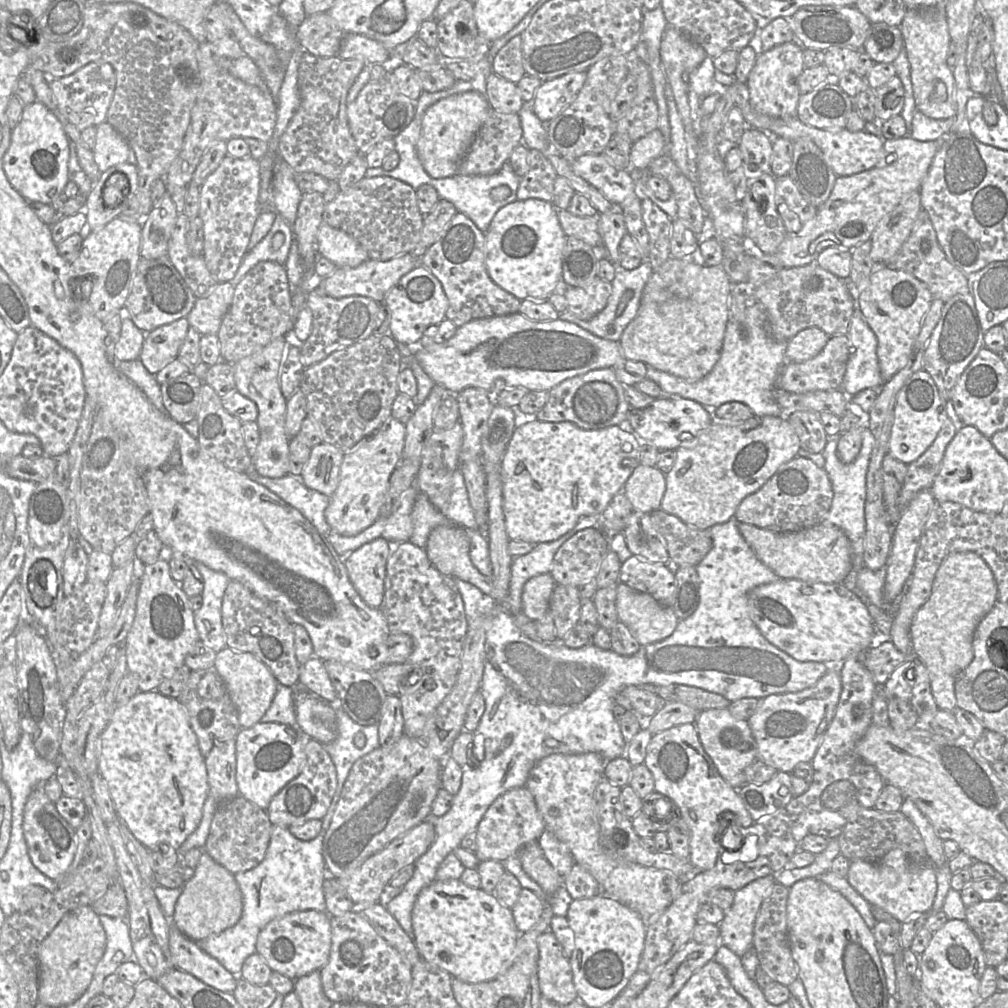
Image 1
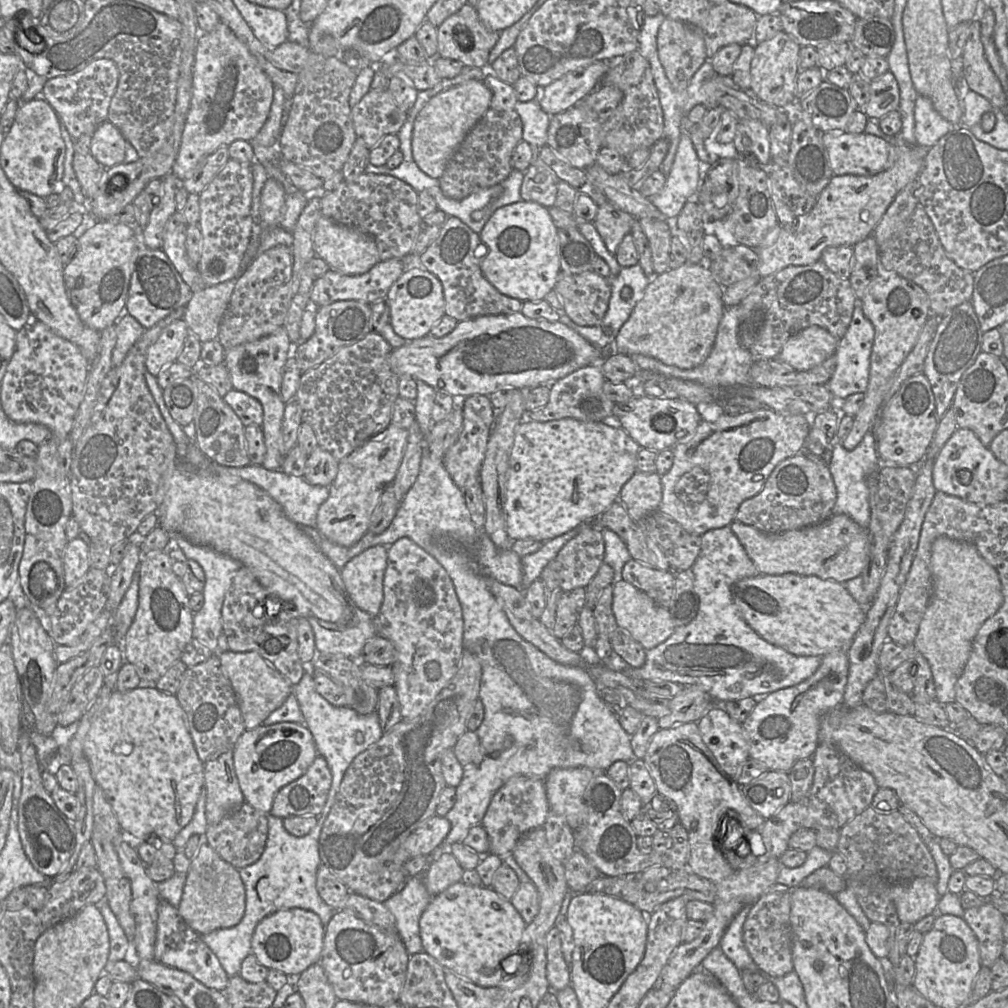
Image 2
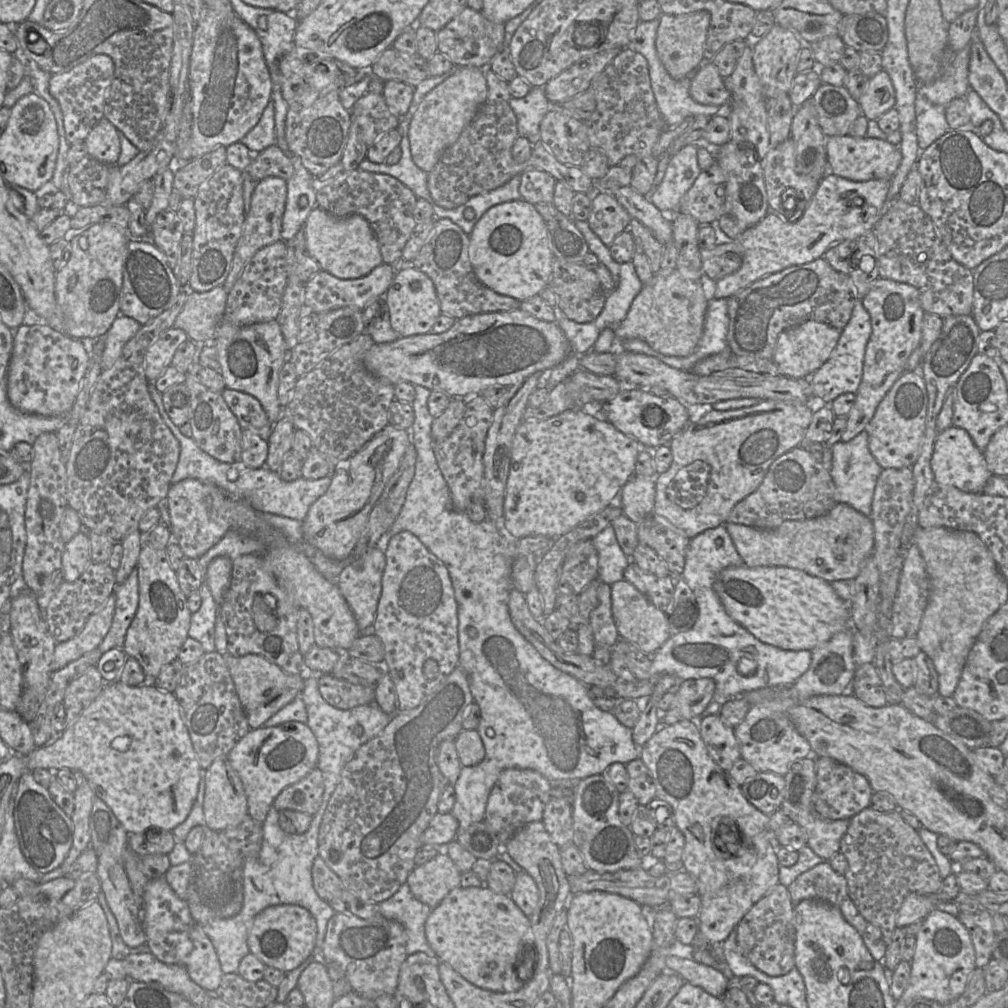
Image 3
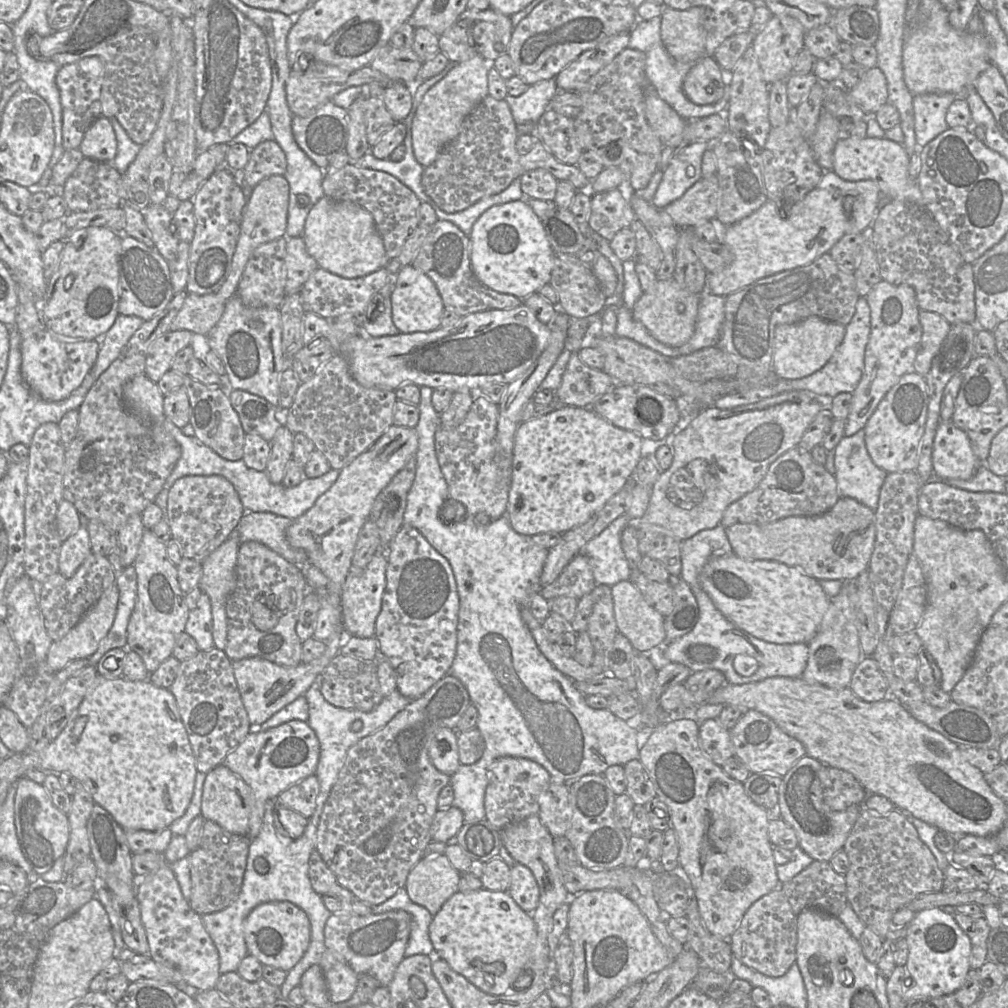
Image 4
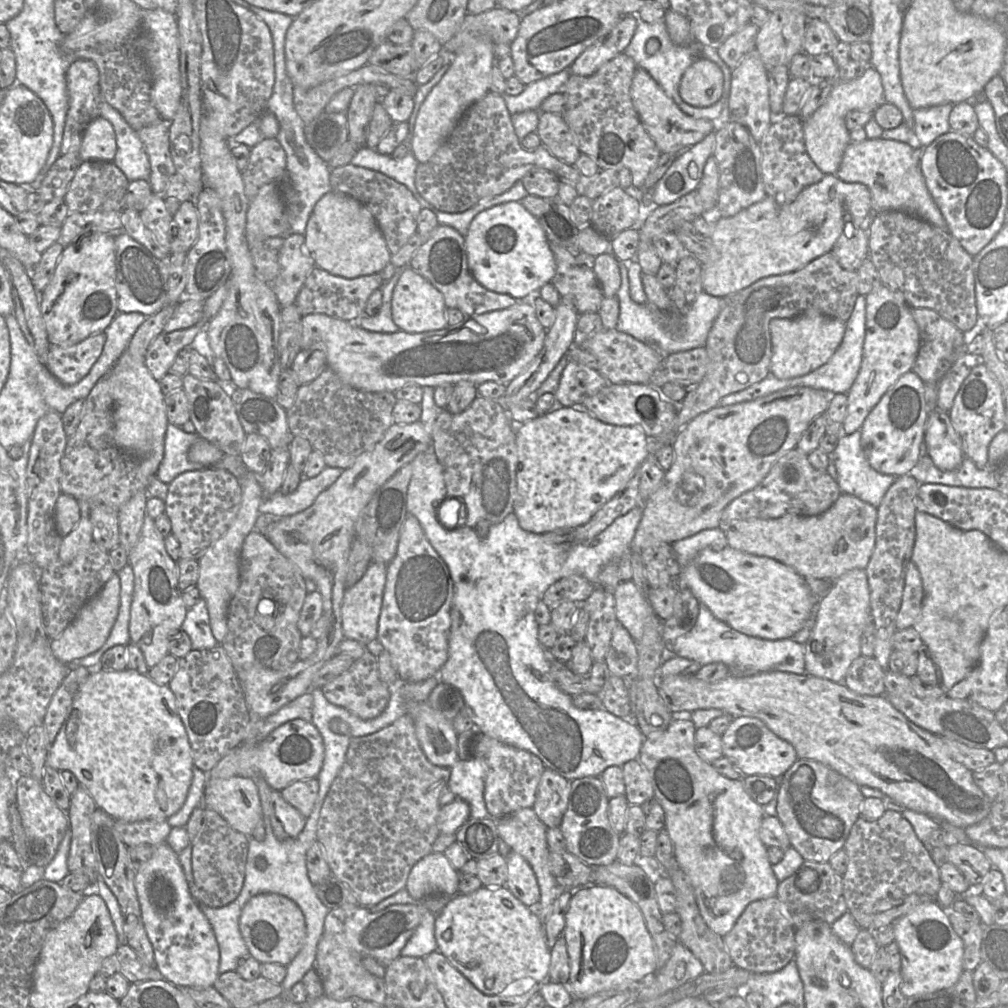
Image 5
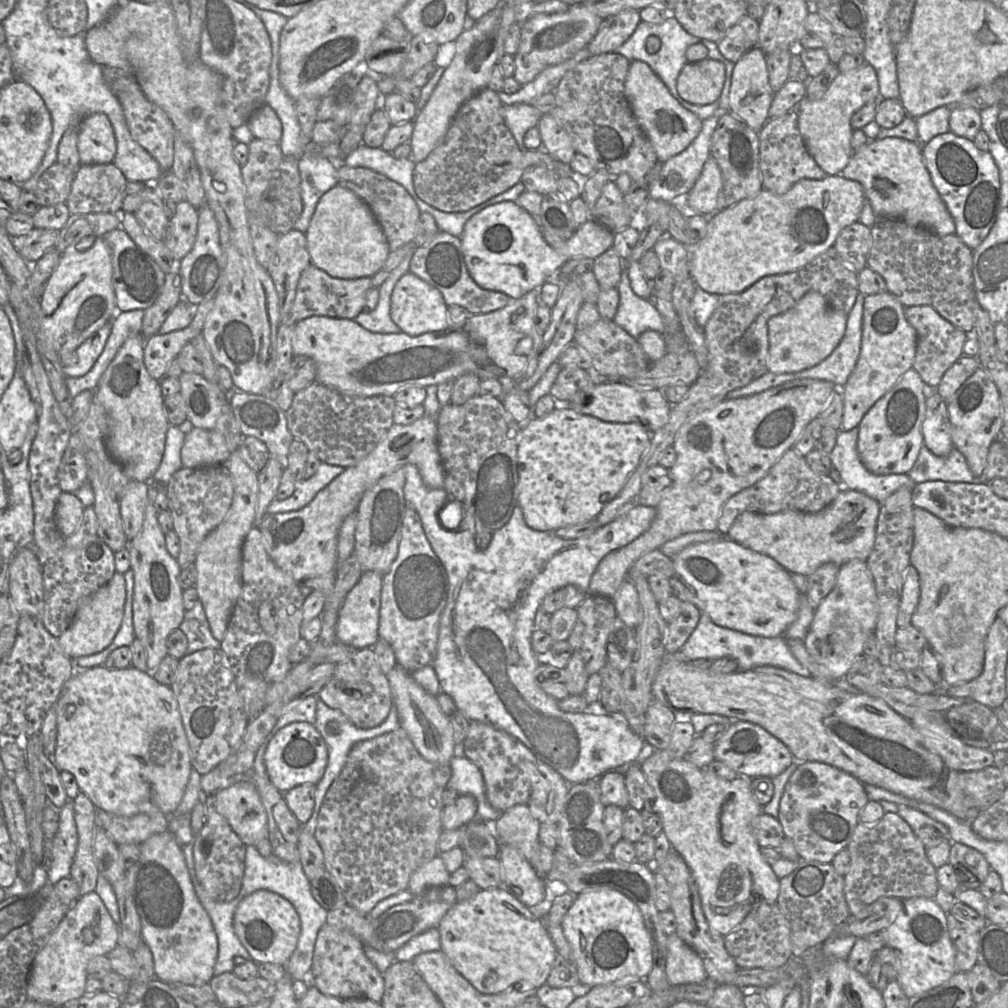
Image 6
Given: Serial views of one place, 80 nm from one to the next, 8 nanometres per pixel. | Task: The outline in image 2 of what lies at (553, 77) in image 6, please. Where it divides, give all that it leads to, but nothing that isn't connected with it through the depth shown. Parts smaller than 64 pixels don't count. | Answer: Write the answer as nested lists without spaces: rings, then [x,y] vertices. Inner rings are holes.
[[[537,99],[527,102],[517,101],[514,108],[522,121],[522,140],[534,149],[547,145],[550,115],[540,106]]]

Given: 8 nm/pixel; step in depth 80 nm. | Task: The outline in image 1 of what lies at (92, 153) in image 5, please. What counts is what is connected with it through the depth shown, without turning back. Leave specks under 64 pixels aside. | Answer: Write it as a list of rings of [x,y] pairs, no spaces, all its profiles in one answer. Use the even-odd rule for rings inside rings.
[[[106,121],[96,129],[96,143],[91,150],[99,171],[126,163],[130,150],[127,141]]]

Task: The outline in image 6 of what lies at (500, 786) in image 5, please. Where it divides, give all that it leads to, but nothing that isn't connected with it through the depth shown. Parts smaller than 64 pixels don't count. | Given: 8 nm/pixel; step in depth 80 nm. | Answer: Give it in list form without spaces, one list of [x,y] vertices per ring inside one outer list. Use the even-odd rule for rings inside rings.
[[[471,721],[462,751],[480,769],[486,798],[494,809],[503,812],[518,804],[527,805],[537,759],[520,740],[491,724]]]

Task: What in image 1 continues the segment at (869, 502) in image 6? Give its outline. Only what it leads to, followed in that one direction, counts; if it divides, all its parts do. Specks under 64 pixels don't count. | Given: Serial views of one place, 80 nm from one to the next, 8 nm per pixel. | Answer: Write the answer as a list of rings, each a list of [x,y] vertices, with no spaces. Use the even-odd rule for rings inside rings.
[[[738,522],[738,529],[758,559],[780,579],[834,584],[843,583],[852,573],[850,541],[840,528],[827,522],[789,533],[776,533],[743,522]]]

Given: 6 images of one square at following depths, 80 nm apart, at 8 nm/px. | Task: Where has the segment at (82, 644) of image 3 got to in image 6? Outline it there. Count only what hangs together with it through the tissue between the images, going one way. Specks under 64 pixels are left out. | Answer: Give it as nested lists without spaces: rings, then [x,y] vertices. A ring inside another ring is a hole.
[[[116,571],[107,584],[80,601],[70,626],[58,638],[59,646],[64,654],[75,659],[99,653],[107,648],[121,625],[125,599],[125,579],[123,574]]]

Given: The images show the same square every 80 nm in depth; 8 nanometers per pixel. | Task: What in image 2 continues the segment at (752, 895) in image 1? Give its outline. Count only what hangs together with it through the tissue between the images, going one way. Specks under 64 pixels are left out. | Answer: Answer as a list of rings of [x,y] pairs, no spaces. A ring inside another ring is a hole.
[[[750,906],[744,907],[727,927],[719,947],[727,958],[740,970],[748,969],[753,973],[762,972],[747,951],[743,941],[743,924]]]

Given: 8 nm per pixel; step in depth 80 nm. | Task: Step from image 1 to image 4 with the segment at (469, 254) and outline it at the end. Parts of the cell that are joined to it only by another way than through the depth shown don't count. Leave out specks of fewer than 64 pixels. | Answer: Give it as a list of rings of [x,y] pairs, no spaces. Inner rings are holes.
[[[450,221],[435,222],[411,265],[435,283],[444,310],[461,317],[485,310],[513,309],[523,302],[514,295],[496,292],[478,281],[471,267],[470,238]]]

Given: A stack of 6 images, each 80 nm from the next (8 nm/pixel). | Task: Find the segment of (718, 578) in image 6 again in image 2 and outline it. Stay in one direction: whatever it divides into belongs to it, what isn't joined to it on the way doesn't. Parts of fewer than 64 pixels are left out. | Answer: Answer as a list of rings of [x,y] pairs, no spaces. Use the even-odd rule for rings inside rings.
[[[794,573],[759,574],[735,583],[732,588],[732,596],[740,615],[758,635],[770,644],[796,656],[822,658],[834,651],[848,651],[865,619],[866,607],[861,606],[842,583],[823,580],[817,576],[802,576]]]

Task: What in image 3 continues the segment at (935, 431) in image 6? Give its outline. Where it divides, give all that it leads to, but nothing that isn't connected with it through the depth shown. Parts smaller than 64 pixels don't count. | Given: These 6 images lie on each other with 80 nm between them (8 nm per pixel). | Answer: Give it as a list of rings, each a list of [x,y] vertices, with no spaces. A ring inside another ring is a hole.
[[[954,425],[937,435],[931,468],[935,483],[953,486],[967,493],[982,493],[992,475],[987,467],[984,453],[976,447],[969,433]]]

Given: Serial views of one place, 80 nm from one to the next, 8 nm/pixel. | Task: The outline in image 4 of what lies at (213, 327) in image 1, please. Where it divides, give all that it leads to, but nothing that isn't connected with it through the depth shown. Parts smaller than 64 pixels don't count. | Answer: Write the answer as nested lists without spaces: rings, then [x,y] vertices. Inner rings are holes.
[[[217,293],[187,294],[184,303],[170,324],[170,331],[189,330],[208,335],[224,312],[225,302]]]

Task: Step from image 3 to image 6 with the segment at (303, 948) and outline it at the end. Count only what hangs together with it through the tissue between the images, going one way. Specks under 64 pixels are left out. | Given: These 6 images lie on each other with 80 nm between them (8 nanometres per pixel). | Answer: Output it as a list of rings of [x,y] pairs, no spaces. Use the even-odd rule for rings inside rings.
[[[264,889],[251,893],[239,903],[233,926],[239,940],[257,964],[286,965],[300,935],[300,919],[293,904],[280,894]]]

